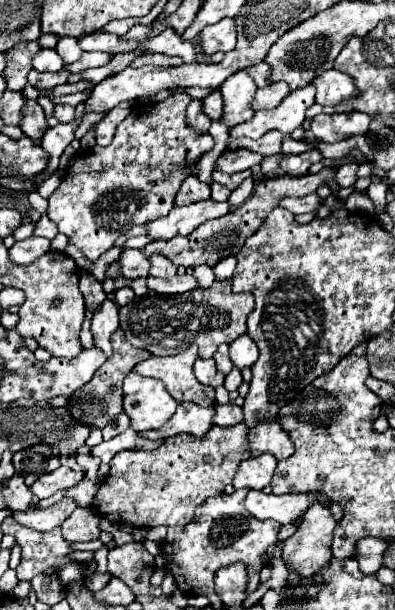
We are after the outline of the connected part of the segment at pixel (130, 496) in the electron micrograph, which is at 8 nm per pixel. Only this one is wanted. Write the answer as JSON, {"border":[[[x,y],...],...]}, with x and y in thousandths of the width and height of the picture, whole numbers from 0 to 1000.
{"border":[[[608,692],[582,702],[537,698],[516,718],[481,711],[420,718],[415,728],[385,741],[299,741],[278,754],[273,784],[253,793],[253,803],[233,820],[233,836],[278,856],[319,856],[334,862],[466,862],[471,856],[486,856],[496,830],[567,807],[567,797],[587,790],[603,761],[633,748],[623,711],[628,702]]]}

